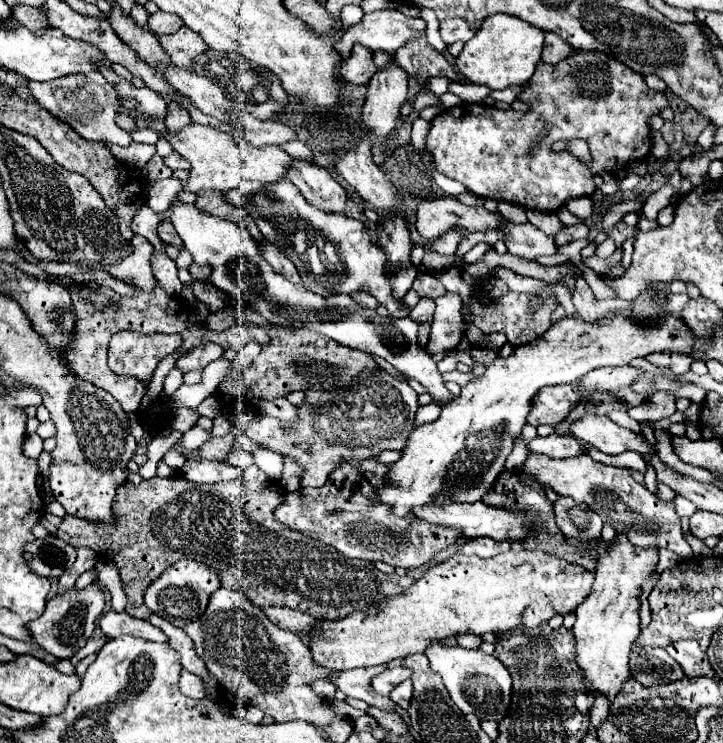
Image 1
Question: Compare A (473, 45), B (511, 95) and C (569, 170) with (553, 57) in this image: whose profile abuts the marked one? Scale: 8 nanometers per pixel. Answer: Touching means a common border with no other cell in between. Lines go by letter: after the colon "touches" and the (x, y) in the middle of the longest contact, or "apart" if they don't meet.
A: touches (543, 45)
B: apart
C: touches (559, 61)

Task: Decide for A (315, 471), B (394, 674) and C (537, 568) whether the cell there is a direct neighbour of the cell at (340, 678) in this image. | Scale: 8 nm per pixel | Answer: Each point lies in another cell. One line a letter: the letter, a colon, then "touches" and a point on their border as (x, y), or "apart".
A: apart
B: touches (371, 685)
C: touches (356, 667)

